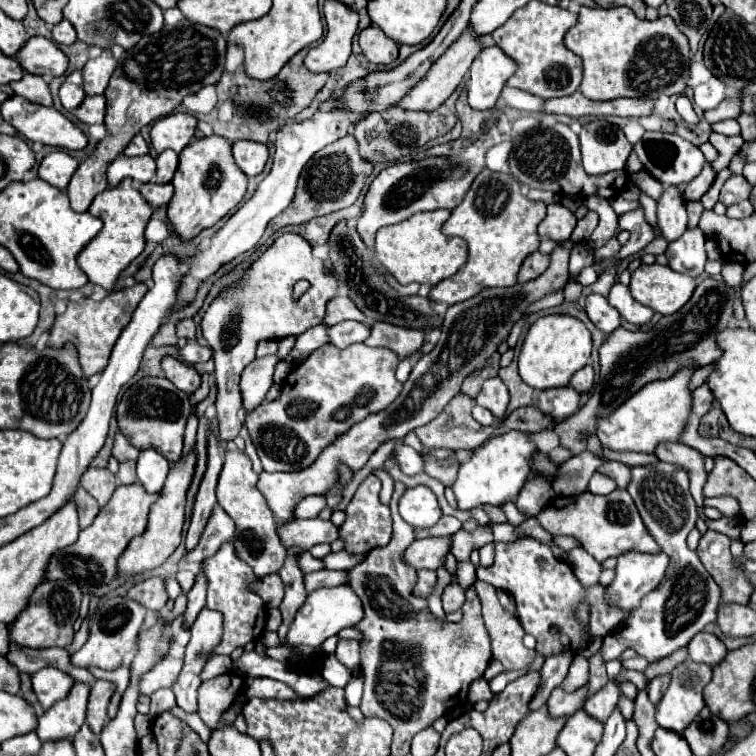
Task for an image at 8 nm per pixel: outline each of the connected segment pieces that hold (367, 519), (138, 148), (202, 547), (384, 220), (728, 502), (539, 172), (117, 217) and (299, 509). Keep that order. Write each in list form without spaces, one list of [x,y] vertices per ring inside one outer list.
[[[370,474],[356,490],[352,502],[346,508],[346,522],[340,526],[340,538],[346,542],[348,552],[354,554],[364,554],[370,552],[372,548],[386,546],[392,538],[392,516],[390,508],[380,502],[380,480]]]
[[[136,134],[128,144],[128,148],[124,150],[124,156],[144,156],[144,154],[148,154],[148,144],[140,134]]]
[[[216,506],[206,528],[204,528],[204,536],[200,538],[200,544],[188,552],[184,556],[184,560],[180,563],[180,569],[189,570],[195,575],[199,572],[200,567],[198,566],[197,571],[193,571],[194,565],[188,562],[196,562],[200,564],[200,560],[212,556],[212,552],[216,552],[216,548],[220,548],[220,544],[224,542],[230,542],[234,536],[234,524],[232,524],[232,518],[220,508]]]
[[[424,158],[420,162],[396,162],[388,168],[384,168],[370,184],[370,190],[364,200],[364,214],[358,222],[358,232],[364,244],[372,250],[374,248],[374,236],[378,228],[388,224],[398,224],[406,218],[410,218],[416,212],[424,210],[454,210],[464,194],[468,192],[474,176],[458,176],[452,168],[450,160],[440,158]]]
[[[718,496],[718,498],[706,498],[704,506],[712,506],[718,508],[726,518],[738,519],[744,521],[742,514],[740,514],[740,504],[738,500],[734,500],[732,496]]]
[[[556,124],[552,128],[548,126],[538,126],[526,134],[520,134],[512,140],[512,152],[510,152],[510,174],[524,186],[528,188],[538,188],[538,190],[550,190],[554,194],[566,194],[566,196],[576,196],[580,200],[596,194],[600,198],[614,198],[618,196],[624,186],[628,184],[628,172],[616,170],[604,176],[590,176],[582,168],[580,160],[580,142],[578,136],[570,130],[566,124]]]
[[[122,180],[116,188],[108,188],[106,192],[100,192],[100,196],[94,198],[94,202],[88,208],[90,214],[100,218],[104,222],[104,228],[100,234],[80,252],[80,268],[86,272],[92,284],[100,284],[106,292],[112,292],[116,278],[120,272],[144,250],[144,230],[152,216],[152,206],[140,196],[132,180]]]
[[[308,496],[296,506],[296,518],[316,518],[322,508],[326,508],[322,496]]]

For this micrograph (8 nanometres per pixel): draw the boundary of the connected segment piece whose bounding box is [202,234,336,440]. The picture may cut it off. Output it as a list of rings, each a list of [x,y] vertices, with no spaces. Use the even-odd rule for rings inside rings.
[[[282,234],[252,264],[252,268],[248,270],[248,276],[240,288],[228,288],[222,296],[218,296],[212,302],[212,306],[208,308],[208,312],[202,318],[202,334],[208,340],[210,348],[214,350],[214,362],[216,362],[214,378],[216,378],[216,386],[218,386],[216,410],[218,410],[218,420],[220,420],[218,434],[222,440],[234,440],[240,434],[240,428],[242,428],[242,418],[240,418],[242,392],[240,392],[238,382],[240,382],[242,370],[256,358],[254,356],[256,344],[260,340],[282,340],[288,336],[298,336],[298,334],[306,332],[308,328],[320,324],[324,318],[324,312],[326,312],[326,302],[334,296],[336,296],[336,278],[328,276],[328,272],[324,272],[324,262],[312,254],[312,246],[298,234]],[[298,280],[310,280],[312,288],[300,300],[294,302],[292,300],[292,288]]]

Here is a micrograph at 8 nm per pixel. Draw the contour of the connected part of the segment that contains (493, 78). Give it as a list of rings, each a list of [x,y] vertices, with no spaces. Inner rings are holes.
[[[484,48],[470,66],[468,104],[476,110],[490,110],[514,70],[516,66],[500,48]]]

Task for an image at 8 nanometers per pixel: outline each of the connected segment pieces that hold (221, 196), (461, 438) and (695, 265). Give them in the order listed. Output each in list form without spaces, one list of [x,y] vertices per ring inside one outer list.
[[[210,136],[190,142],[180,152],[180,164],[172,180],[176,196],[172,198],[172,204],[168,204],[166,212],[174,234],[178,234],[180,240],[188,242],[202,230],[214,226],[244,198],[246,180],[248,178],[244,176],[244,172],[240,172],[236,168],[236,162],[232,160],[232,144],[228,144],[228,140],[220,136]]]
[[[456,396],[448,402],[448,406],[426,426],[416,428],[416,436],[420,438],[426,450],[448,448],[448,450],[474,450],[484,444],[492,428],[478,424],[472,418],[472,400],[468,396]]]
[[[688,228],[676,242],[668,244],[666,256],[670,266],[676,272],[698,278],[704,272],[704,264],[706,264],[704,242],[706,236],[700,228]]]

